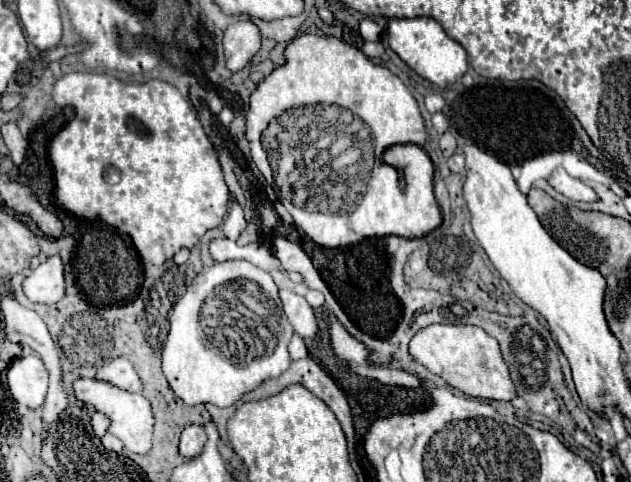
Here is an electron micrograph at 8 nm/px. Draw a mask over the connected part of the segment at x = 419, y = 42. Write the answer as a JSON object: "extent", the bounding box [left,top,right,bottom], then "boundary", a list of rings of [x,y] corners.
{"extent":[390,18,468,88],"boundary":[[[402,18],[390,20],[390,48],[422,78],[430,80],[438,88],[446,88],[454,84],[468,70],[468,54],[466,50],[452,40],[444,28],[434,18]]]}

